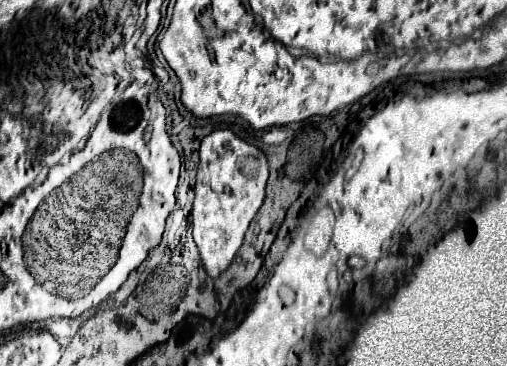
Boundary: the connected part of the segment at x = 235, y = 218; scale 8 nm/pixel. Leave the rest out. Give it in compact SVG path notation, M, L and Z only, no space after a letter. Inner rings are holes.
M215 129L201 141L201 161L193 201L193 237L211 277L219 277L239 251L245 231L265 199L269 165L265 153L229 129Z

